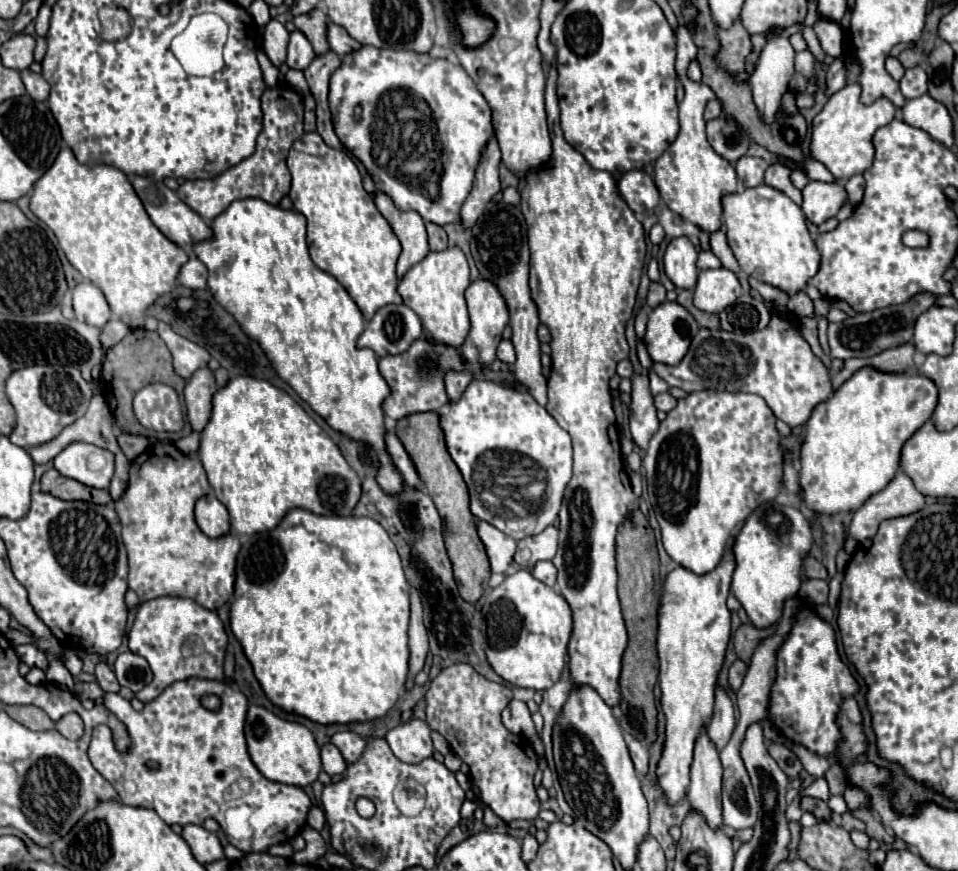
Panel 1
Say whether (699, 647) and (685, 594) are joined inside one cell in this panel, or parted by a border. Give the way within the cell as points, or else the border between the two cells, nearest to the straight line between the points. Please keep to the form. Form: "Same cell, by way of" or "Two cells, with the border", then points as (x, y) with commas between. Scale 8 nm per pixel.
Same cell, by way of (691, 622)

